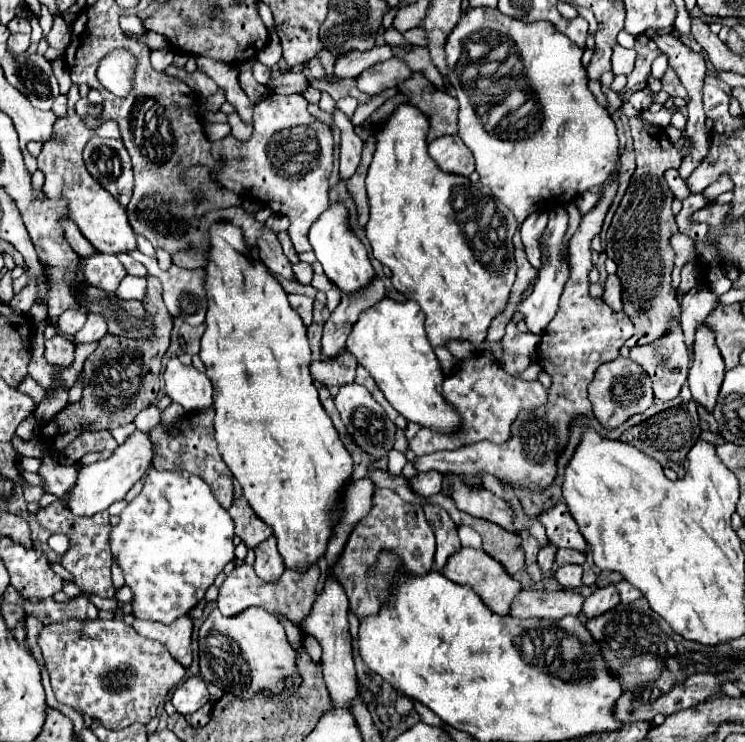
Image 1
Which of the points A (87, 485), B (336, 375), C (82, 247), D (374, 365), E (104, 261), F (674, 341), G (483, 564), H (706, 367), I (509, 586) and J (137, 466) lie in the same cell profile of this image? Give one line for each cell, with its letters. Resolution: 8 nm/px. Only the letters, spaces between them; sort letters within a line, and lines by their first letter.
A J
B
C
D
E
F
G I
H

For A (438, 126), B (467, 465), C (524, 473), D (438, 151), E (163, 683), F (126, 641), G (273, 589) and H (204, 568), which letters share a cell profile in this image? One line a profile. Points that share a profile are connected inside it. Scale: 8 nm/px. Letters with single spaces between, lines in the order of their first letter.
A
B C
D
E F
G
H

